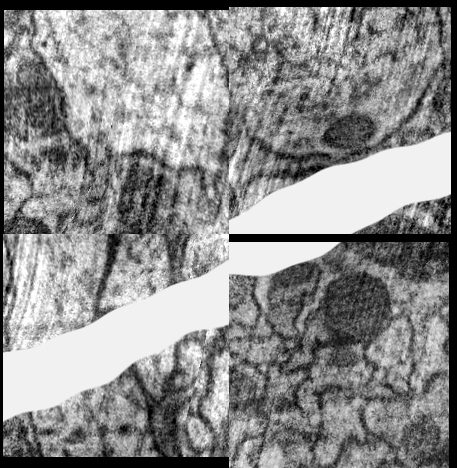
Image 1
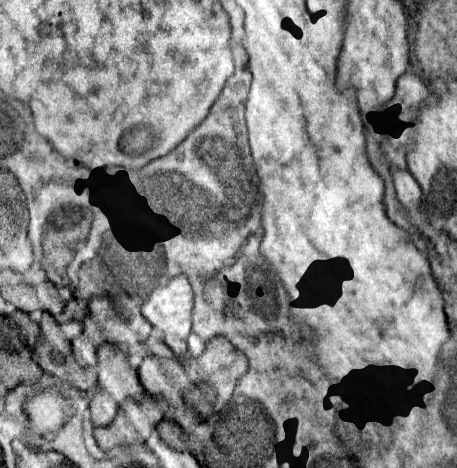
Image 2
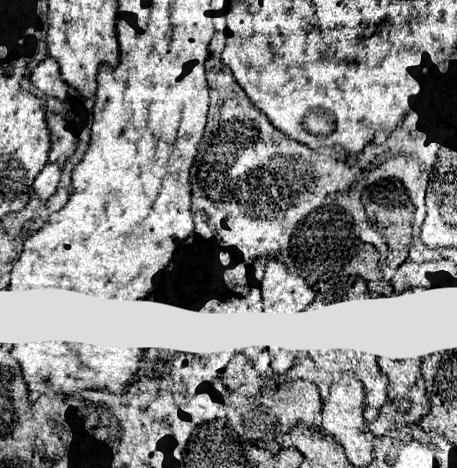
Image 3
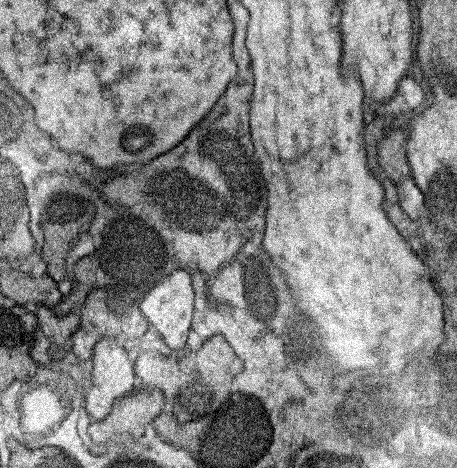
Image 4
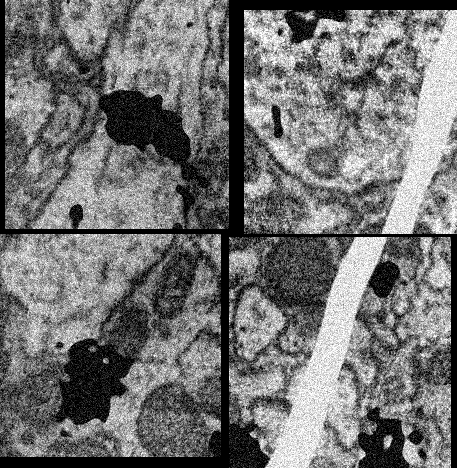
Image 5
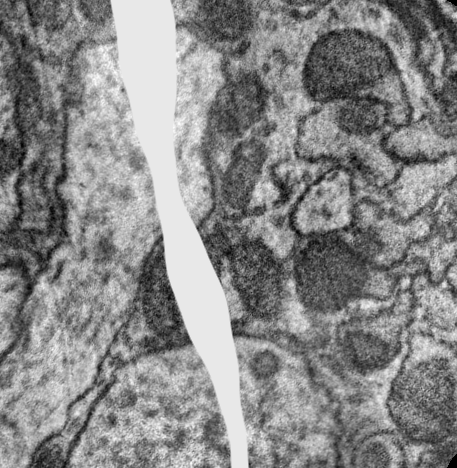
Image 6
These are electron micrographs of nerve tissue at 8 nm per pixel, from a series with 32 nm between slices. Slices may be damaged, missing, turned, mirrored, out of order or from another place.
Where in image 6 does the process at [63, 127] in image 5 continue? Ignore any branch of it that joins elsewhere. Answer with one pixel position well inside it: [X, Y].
[37, 214]

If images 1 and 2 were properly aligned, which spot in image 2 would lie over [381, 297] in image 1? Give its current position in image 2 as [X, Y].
[158, 256]

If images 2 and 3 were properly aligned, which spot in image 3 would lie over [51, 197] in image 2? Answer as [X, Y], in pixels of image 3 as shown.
[403, 175]

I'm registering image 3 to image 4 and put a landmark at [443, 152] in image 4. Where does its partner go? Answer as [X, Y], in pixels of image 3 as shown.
[14, 138]

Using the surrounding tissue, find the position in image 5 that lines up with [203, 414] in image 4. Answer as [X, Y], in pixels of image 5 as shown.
[206, 409]

